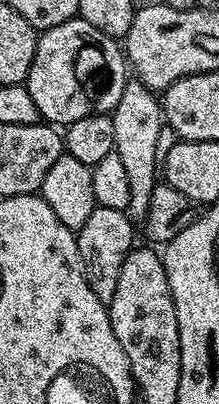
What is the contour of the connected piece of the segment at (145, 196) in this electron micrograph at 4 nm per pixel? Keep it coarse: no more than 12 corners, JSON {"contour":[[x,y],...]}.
{"contour":[[127,81],[110,114],[128,176],[131,222],[148,216],[160,181],[159,95]]}

